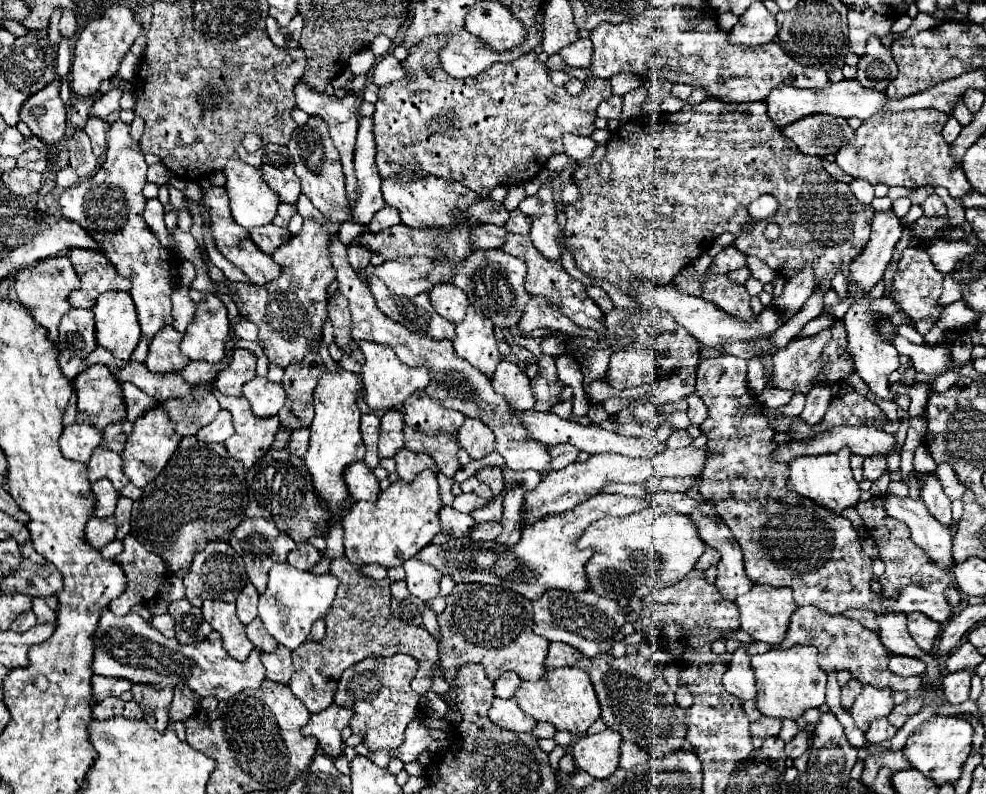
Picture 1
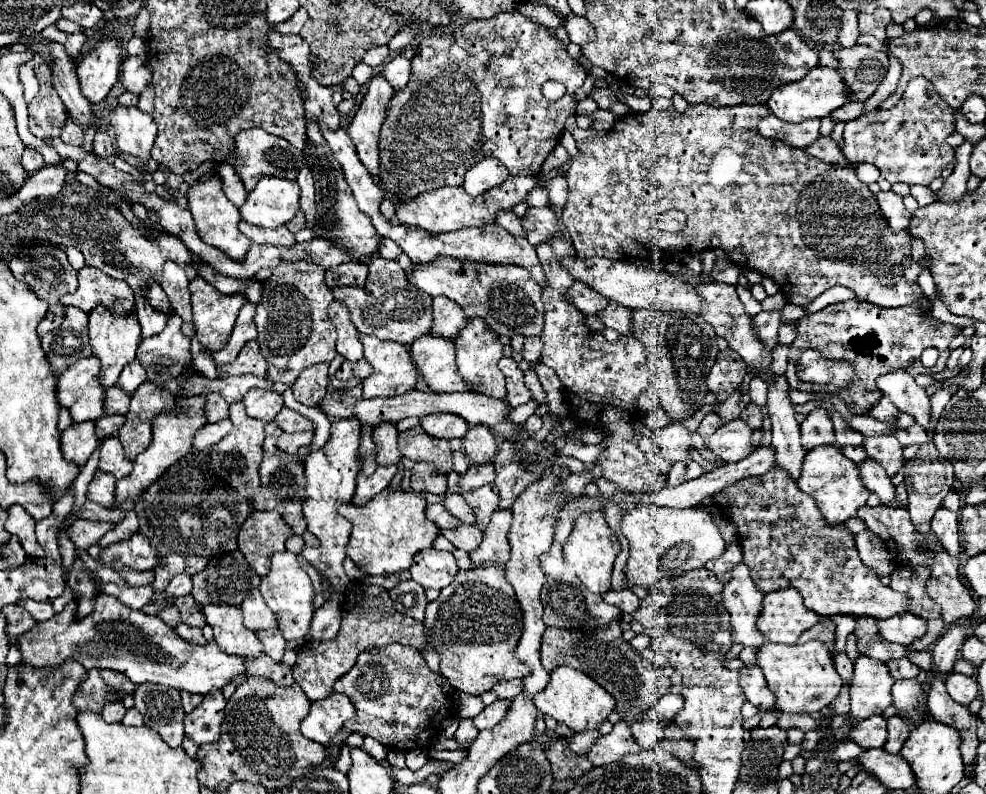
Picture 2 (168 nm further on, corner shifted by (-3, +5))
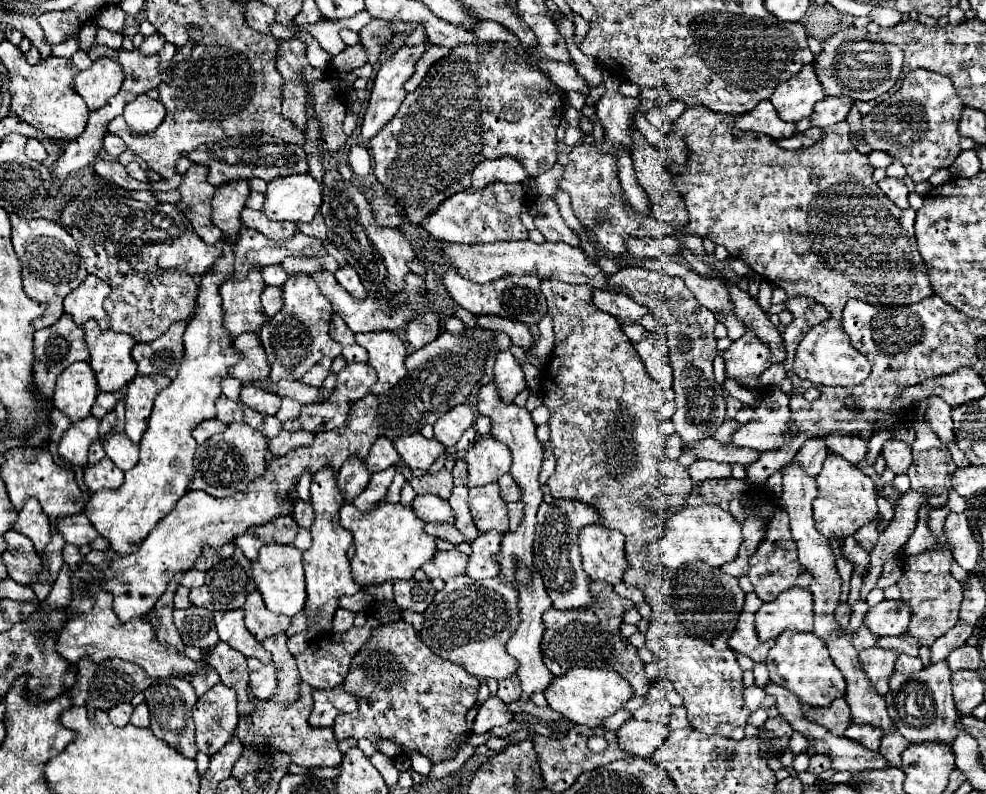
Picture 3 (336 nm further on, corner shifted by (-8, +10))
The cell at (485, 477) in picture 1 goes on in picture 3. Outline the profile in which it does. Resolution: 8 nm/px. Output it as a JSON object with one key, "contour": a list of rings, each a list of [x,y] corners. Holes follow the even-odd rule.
{"contour":[[[462,458],[456,460],[452,476],[454,476],[454,486],[468,486],[468,464],[466,464],[466,460],[462,460]]]}

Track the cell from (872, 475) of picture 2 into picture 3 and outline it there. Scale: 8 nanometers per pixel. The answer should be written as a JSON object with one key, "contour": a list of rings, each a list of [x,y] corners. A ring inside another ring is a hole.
{"contour":[[[844,432],[826,434],[826,446],[830,452],[844,456],[854,466],[864,462],[866,454],[868,454],[868,442],[866,440],[860,440],[858,436],[850,436]]]}

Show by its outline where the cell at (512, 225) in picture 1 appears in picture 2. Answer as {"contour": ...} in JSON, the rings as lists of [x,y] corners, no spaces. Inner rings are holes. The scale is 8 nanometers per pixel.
{"contour":[[[529,207],[521,223],[527,231],[527,241],[535,247],[561,235],[557,215],[551,207]]]}

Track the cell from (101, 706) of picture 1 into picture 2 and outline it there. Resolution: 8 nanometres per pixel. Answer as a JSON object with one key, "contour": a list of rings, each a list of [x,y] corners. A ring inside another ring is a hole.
{"contour":[[[115,701],[115,703],[105,705],[105,709],[103,709],[101,715],[103,715],[103,719],[105,719],[107,723],[121,723],[121,719],[123,719],[123,715],[125,715],[125,707],[123,707],[121,701]]]}

